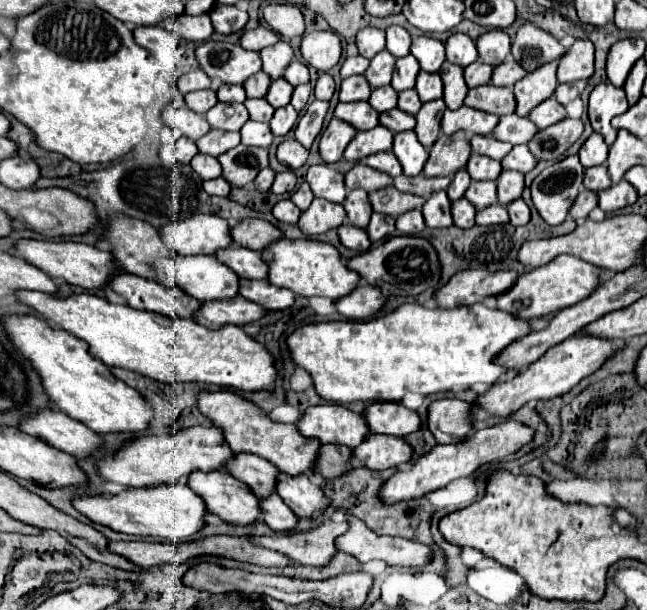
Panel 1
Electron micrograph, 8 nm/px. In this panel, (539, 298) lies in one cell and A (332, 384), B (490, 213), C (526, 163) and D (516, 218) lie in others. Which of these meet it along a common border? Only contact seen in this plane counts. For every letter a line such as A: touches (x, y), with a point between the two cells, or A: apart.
A: touches (510, 314)
B: apart
C: apart
D: apart

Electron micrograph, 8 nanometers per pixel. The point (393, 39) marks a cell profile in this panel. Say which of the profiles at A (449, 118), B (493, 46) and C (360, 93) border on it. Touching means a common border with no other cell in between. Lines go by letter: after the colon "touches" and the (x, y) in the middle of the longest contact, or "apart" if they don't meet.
A: apart
B: apart
C: apart

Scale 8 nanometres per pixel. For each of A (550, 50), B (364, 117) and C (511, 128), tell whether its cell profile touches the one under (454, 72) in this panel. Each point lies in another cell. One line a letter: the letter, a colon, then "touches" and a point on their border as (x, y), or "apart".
A: apart
B: apart
C: apart

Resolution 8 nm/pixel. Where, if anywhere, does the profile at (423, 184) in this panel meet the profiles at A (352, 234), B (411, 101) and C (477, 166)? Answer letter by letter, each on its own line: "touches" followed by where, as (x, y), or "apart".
A: apart
B: apart
C: apart

